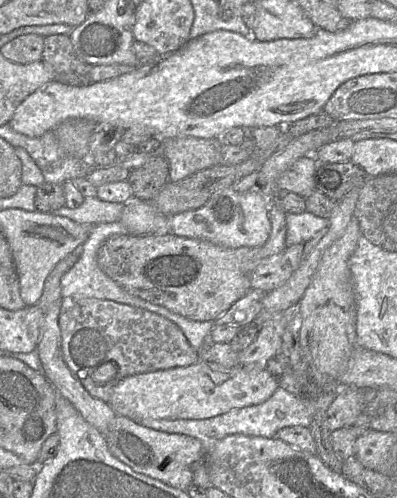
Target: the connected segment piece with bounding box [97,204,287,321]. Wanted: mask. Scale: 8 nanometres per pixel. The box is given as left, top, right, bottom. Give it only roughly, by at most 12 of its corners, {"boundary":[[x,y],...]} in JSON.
{"boundary":[[270,204],[261,247],[115,235],[100,269],[128,293],[215,321],[286,249]]}

